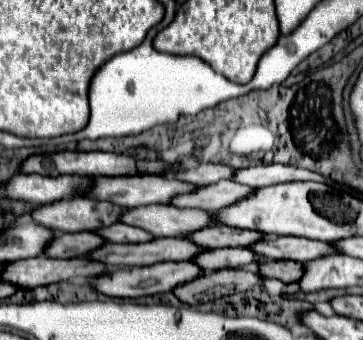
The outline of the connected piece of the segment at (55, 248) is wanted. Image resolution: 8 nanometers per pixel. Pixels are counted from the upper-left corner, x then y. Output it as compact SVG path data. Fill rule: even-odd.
M59 232L45 246L43 254L49 258L77 258L85 256L95 246L99 248L101 244L103 240L99 240L99 236L93 236L93 232L77 232L77 234Z

